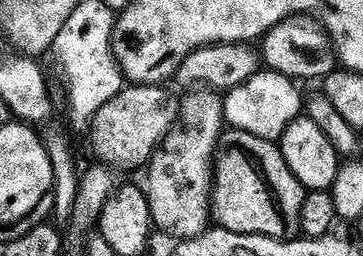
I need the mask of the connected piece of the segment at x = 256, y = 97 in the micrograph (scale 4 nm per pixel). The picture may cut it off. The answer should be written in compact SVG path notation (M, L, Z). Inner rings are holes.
M263 70L248 79L244 84L226 93L225 106L221 108L226 123L232 128L246 131L269 141L280 141L290 124L300 117L303 110L301 94L292 79Z

